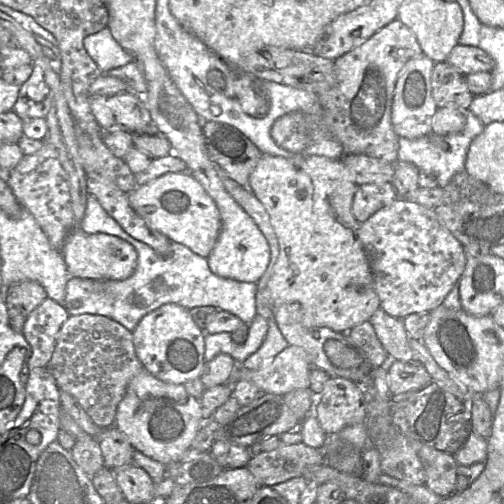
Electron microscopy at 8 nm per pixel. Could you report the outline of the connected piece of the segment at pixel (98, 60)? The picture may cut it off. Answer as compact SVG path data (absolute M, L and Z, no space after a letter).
M108 27L86 37L84 48L102 75L135 62L134 57L113 38Z

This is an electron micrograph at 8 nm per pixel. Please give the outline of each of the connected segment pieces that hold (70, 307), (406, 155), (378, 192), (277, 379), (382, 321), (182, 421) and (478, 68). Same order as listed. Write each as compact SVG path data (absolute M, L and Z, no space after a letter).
M135 239L132 243L128 240L138 253L137 266L133 274L122 281L99 281L88 278L71 277L66 285L65 303L66 310L70 316L82 314L99 315L110 318L130 332L133 332L139 321L148 313L168 303L180 305L189 311L196 307L214 306L219 310L230 312L239 317L247 326L251 324L256 316L256 293L257 282L239 282L232 279L222 278L209 268L207 258L192 252L188 247L171 242L170 254L168 256L158 255L150 246Z
M470 110L465 114L466 124L461 132L439 136L432 131L416 139L399 138L397 162L410 162L418 168L419 172L434 174L438 186L444 189L455 174L465 170L468 148L474 138L485 128L481 120Z
M390 182L359 185L353 198L352 212L361 224L397 199L397 192Z
M289 345L261 369L239 367L233 371L233 380L246 380L258 387L261 394L283 396L295 389L310 386L312 369L306 352L301 347Z
M379 308L370 318L377 338L390 359L401 362L417 362L409 345L409 335L401 319L388 315Z
M143 369L130 381L118 405L114 425L125 434L134 450L167 465L190 449L203 423L200 399L189 395L184 385L163 382Z
M457 44L447 57L446 62L463 75L477 72L491 72L494 60L482 49Z

